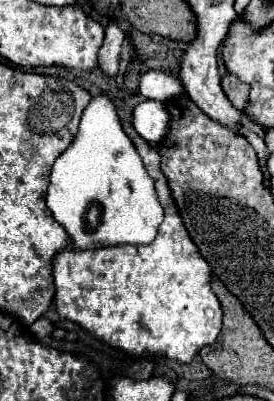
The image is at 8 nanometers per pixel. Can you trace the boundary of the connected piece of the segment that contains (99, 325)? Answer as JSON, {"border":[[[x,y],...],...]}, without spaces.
{"border":[[[131,124],[125,126],[125,132],[133,138],[143,166],[155,180],[165,220],[159,226],[157,238],[147,246],[119,244],[97,250],[69,246],[59,250],[53,256],[53,302],[59,316],[79,324],[107,346],[135,358],[129,366],[116,363],[115,374],[147,380],[155,374],[155,357],[165,356],[189,364],[197,350],[213,344],[221,330],[223,312],[217,296],[211,292],[211,268],[183,228],[183,220],[171,200],[167,178],[159,170],[161,156],[133,130]]]}

